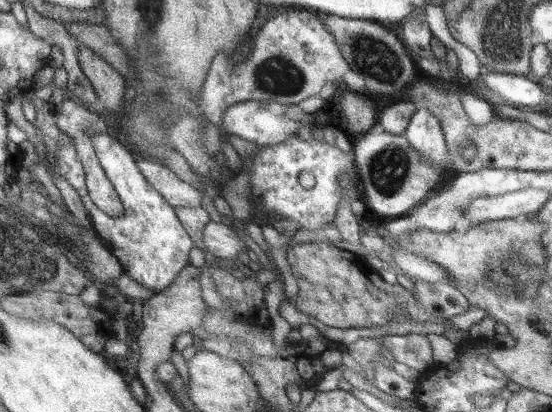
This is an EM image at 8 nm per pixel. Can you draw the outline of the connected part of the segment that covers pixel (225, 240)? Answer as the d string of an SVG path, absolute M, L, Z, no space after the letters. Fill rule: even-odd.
M208 222L203 227L201 242L207 251L219 258L233 259L239 256L241 249L248 250L232 225L225 222Z

